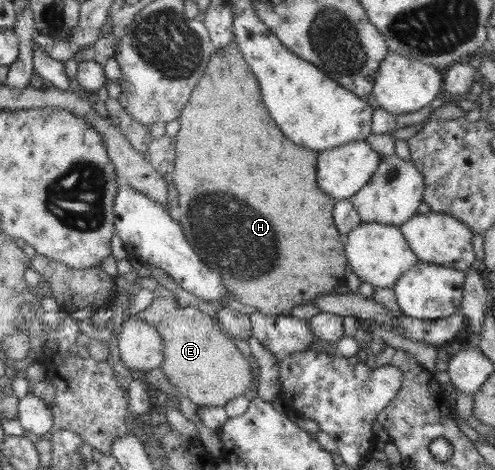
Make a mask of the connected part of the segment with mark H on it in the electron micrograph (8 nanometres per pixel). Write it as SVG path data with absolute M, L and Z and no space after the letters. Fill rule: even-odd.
M231 41L225 48L215 50L215 56L212 56L210 60L211 64L208 65L204 75L197 81L195 88L191 91L189 102L183 107L181 114L178 116L180 130L174 136L176 138L176 157L171 182L175 184L179 196L179 225L183 230L185 239L190 243L193 251L199 255L201 262L211 271L219 274L221 282L223 282L231 296L243 304L247 304L247 306L253 306L259 313L270 315L289 314L294 306L311 303L315 297L325 295L344 281L345 268L348 265L345 244L344 239L337 232L333 216L331 216L331 210L334 210L337 201L331 196L327 196L315 184L318 153L314 150L299 148L293 142L289 142L279 132L275 122L271 120L271 116L269 116L269 112L267 112L267 108L265 108L263 100L261 100L262 94L258 80L251 67L242 57L242 52L235 42Z

